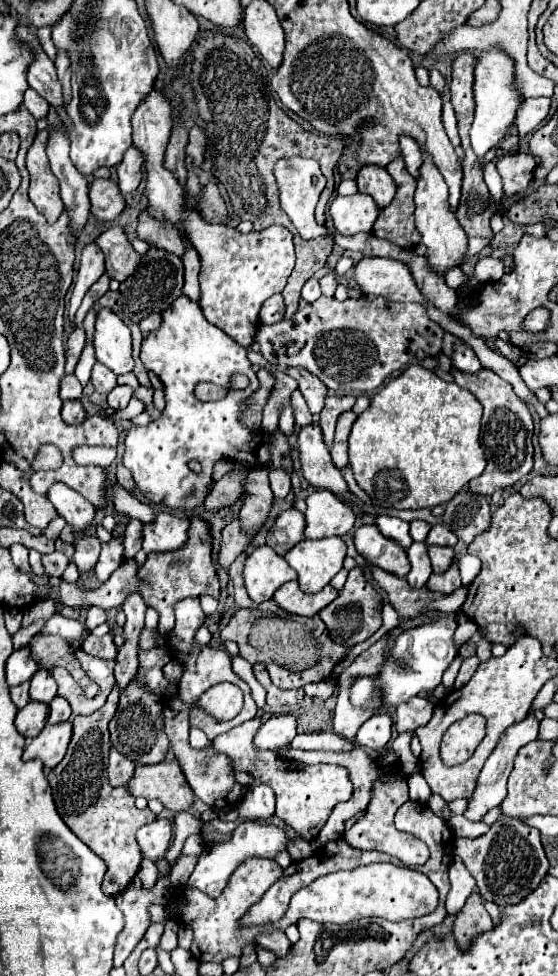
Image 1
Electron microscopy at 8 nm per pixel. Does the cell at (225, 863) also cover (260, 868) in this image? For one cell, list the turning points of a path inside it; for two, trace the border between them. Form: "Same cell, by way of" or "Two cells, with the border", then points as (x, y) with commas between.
Two cells, with the border (223, 891), (229, 884), (229, 879), (233, 876), (234, 870), (242, 862), (248, 861), (250, 858), (265, 858), (269, 861), (274, 861)

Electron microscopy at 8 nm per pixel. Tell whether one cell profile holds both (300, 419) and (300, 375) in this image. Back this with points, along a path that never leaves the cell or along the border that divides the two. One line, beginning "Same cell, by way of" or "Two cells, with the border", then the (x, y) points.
Two cells, with the border (298, 388), (301, 390), (301, 393), (305, 398), (309, 411), (316, 418)

